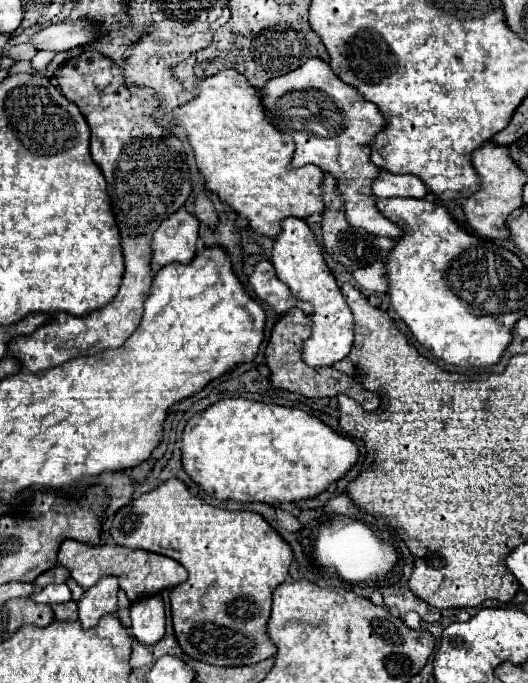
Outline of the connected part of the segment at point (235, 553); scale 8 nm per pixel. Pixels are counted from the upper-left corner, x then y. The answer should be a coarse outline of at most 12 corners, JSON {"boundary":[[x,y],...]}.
{"boundary":[[171,478],[113,516],[119,546],[181,562],[185,654],[277,652],[271,594],[293,550],[261,514]]}

